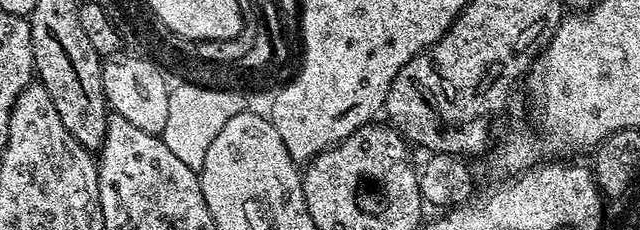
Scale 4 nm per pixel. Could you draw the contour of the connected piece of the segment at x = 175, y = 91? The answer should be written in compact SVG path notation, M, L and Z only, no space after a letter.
M178 83L171 88L168 99L168 123L164 123L164 131L160 134L162 141L176 155L188 163L196 171L201 170L204 155L208 155L208 147L212 147L212 139L232 119L232 115L243 112L247 108L245 96L232 90L205 89L195 85Z

